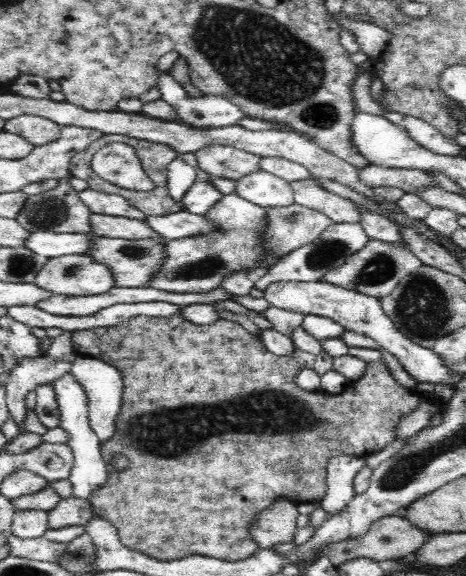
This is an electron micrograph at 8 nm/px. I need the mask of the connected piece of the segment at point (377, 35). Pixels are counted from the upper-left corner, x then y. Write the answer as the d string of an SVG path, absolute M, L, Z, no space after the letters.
M350 17L340 20L340 26L348 28L354 35L361 52L371 60L379 57L387 48L387 42L391 40L391 31L377 26L375 23L355 21Z

